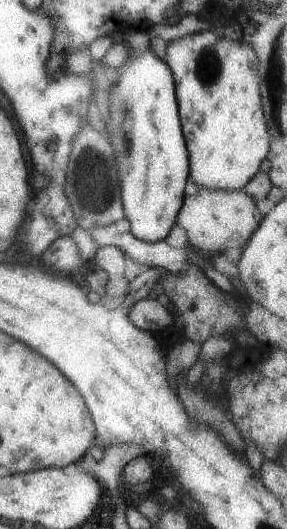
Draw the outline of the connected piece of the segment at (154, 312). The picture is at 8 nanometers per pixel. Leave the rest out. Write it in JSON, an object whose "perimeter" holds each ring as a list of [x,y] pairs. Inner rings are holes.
{"perimeter":[[[141,299],[129,308],[129,322],[141,331],[160,333],[163,326],[173,323],[170,307],[163,308],[157,300]]]}

